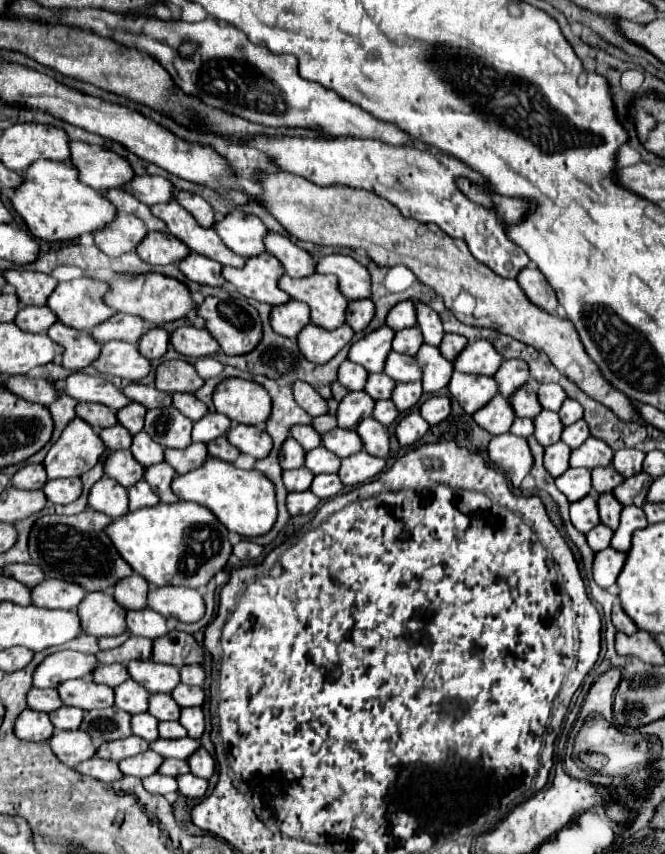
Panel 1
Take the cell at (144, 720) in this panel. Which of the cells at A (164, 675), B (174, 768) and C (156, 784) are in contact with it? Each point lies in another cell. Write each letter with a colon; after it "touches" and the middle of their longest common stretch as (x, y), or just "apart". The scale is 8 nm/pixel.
A: apart
B: apart
C: apart

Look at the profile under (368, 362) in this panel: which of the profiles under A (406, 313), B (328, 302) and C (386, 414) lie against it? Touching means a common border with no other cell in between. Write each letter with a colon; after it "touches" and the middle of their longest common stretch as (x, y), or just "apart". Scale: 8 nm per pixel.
A: touches (389, 327)
B: apart
C: apart

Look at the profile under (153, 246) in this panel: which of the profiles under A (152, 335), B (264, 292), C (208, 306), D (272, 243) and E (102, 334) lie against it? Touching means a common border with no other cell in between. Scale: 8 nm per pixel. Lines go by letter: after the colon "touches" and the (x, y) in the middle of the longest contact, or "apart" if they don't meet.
A: apart
B: apart
C: apart
D: apart
E: apart

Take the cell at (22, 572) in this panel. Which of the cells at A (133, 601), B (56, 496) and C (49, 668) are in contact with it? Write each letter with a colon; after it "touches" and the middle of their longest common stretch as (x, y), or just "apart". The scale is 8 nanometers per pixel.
A: apart
B: apart
C: apart

